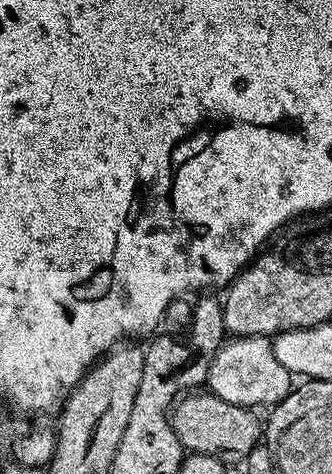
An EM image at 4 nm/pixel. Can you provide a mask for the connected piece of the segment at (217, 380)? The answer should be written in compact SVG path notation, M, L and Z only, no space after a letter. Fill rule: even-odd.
M233 337L226 340L209 368L208 392L244 409L253 409L257 405L278 405L294 388L294 374L289 373L279 359L275 359L273 342L268 337Z

